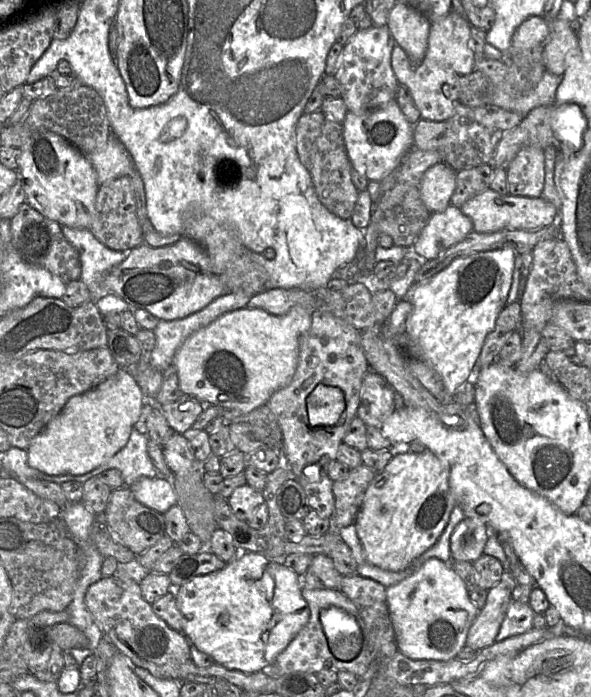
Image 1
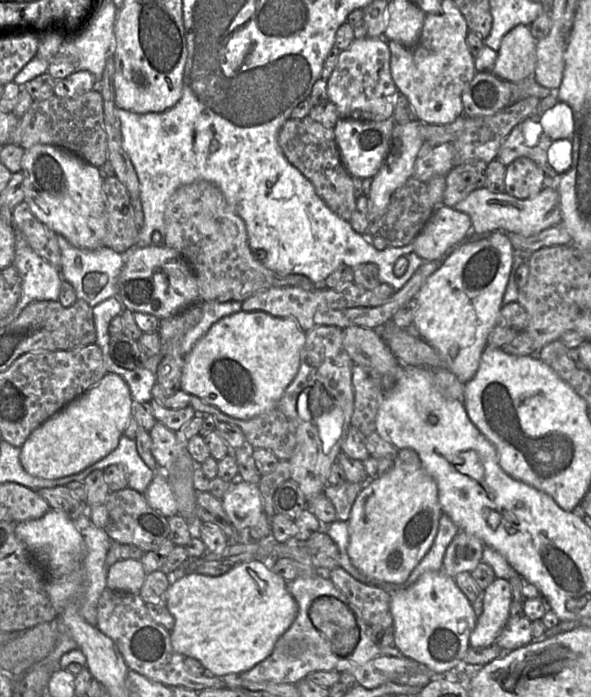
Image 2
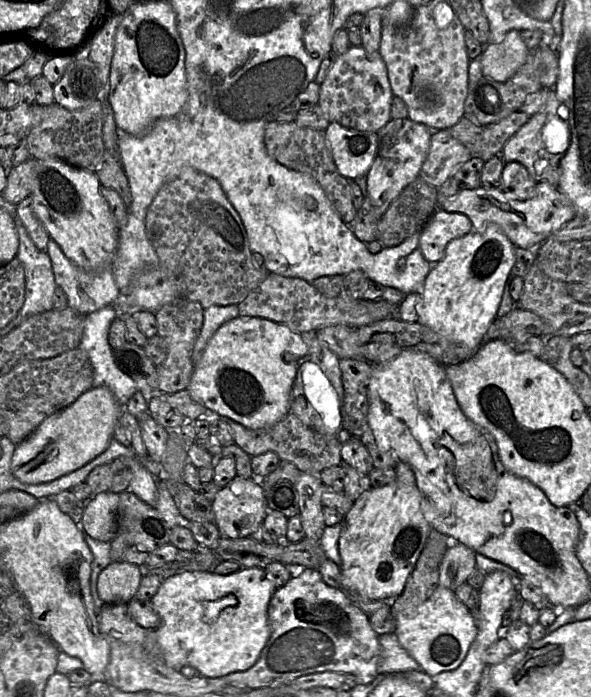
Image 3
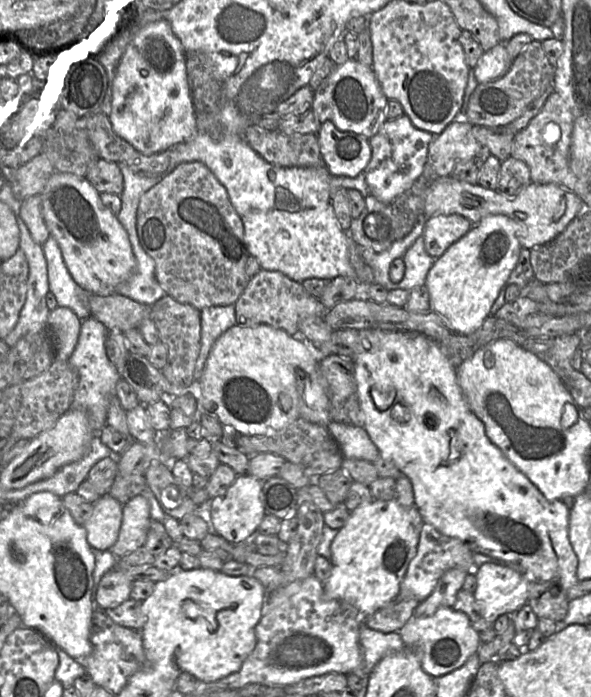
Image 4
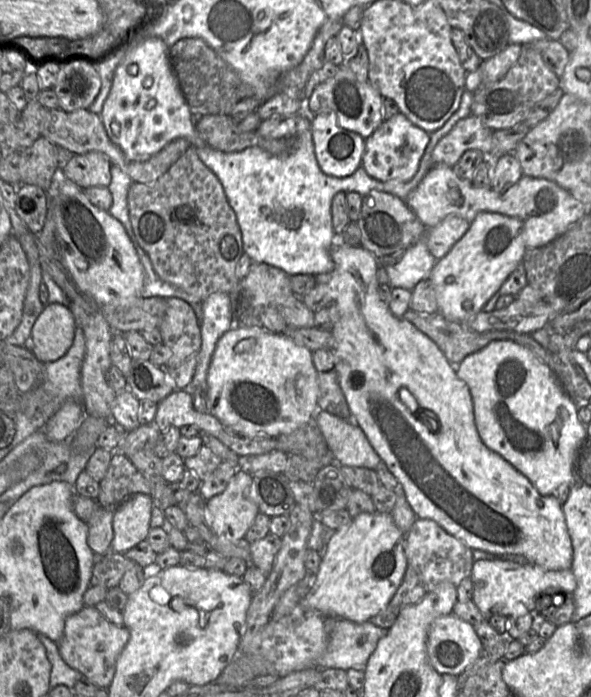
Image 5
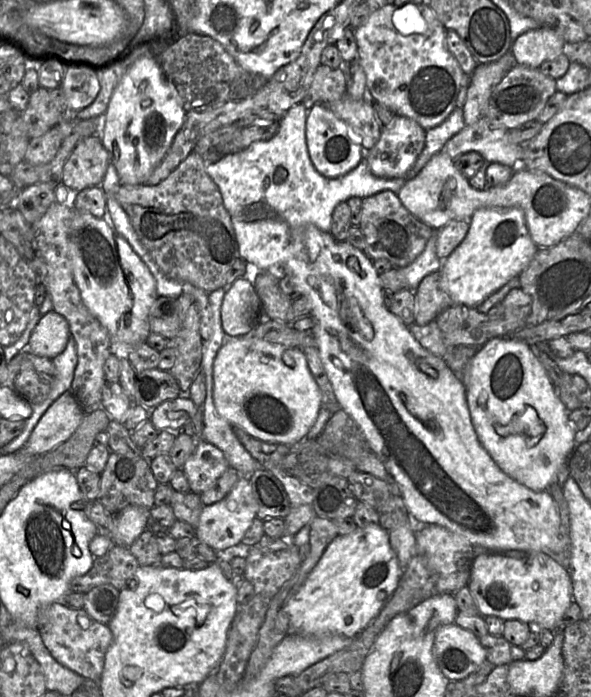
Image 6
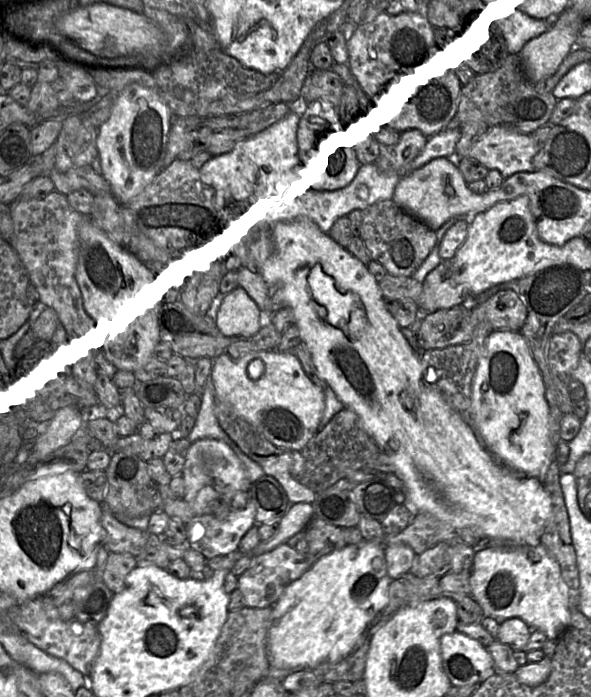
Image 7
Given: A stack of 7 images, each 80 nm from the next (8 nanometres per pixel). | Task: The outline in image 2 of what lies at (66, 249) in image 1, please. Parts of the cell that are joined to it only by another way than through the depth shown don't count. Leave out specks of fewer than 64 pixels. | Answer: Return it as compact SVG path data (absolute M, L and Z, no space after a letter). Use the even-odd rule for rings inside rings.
M25 201L17 205L12 213L13 222L22 232L29 246L59 270L61 251L58 234L39 221Z

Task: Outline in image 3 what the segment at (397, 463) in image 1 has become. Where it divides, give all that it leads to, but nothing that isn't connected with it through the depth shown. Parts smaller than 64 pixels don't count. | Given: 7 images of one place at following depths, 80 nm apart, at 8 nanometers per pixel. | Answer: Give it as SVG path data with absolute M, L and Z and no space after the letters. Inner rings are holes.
M395 481L384 487L371 487L354 502L343 519L338 540L343 588L354 590L369 599L385 601L401 594L432 529L422 512L422 499L423 495L416 484L404 485Z

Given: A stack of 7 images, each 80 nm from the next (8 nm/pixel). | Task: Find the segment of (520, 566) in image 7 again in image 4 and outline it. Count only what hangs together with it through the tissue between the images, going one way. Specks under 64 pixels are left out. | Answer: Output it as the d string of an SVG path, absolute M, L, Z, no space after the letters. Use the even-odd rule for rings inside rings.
M484 563L477 567L473 593L481 617L493 624L502 614L514 614L528 602L529 580L510 567Z

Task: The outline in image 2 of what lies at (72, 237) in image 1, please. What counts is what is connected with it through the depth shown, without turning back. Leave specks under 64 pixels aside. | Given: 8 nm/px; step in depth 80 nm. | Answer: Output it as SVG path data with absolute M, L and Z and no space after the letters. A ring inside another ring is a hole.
M58 235L58 242L61 251L60 274L64 281L74 287L78 300L85 301L94 308L103 301L117 296L117 282L127 254L117 253L105 246L96 250L80 249L71 245L61 235Z

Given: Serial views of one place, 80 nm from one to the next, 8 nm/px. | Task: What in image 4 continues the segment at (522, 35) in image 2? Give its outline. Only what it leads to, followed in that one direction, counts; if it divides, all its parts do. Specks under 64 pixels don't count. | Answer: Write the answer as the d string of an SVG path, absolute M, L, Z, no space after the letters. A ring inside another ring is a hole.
M500 42L483 52L474 68L475 78L479 84L495 81L508 72L512 62L506 50L506 42Z

